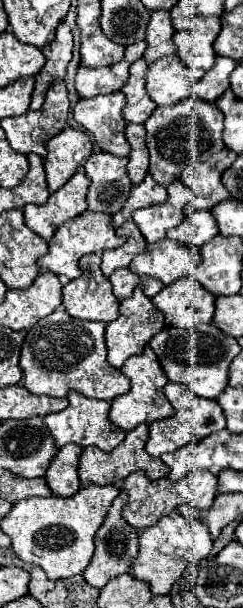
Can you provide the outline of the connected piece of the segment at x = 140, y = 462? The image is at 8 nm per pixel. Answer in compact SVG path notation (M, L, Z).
M141 424L135 430L129 430L125 440L113 450L113 452L103 452L97 446L87 446L81 456L79 456L79 478L81 482L91 482L91 484L115 484L129 476L131 472L143 470L149 480L159 480L165 478L169 468L163 464L159 458L153 458L145 452L145 442L147 442L147 426Z

